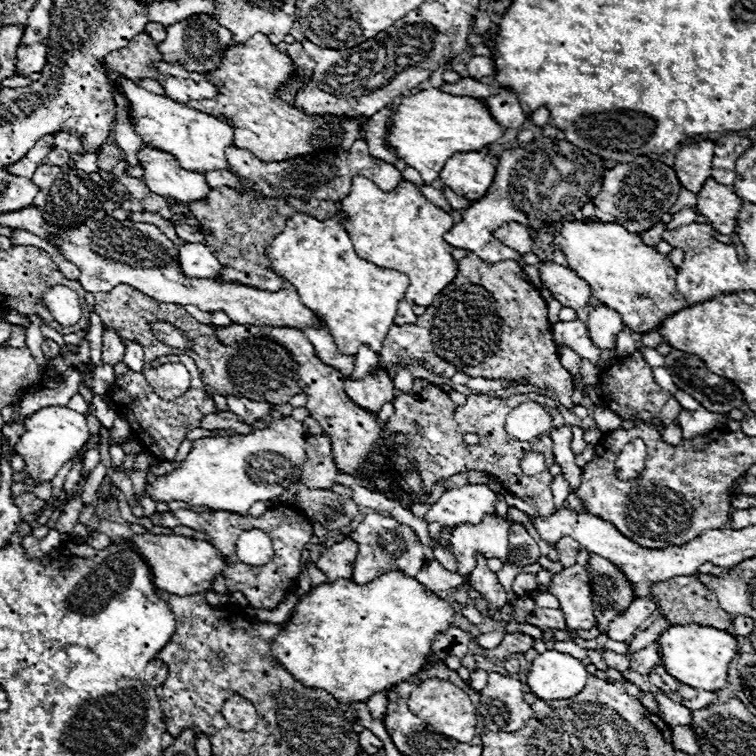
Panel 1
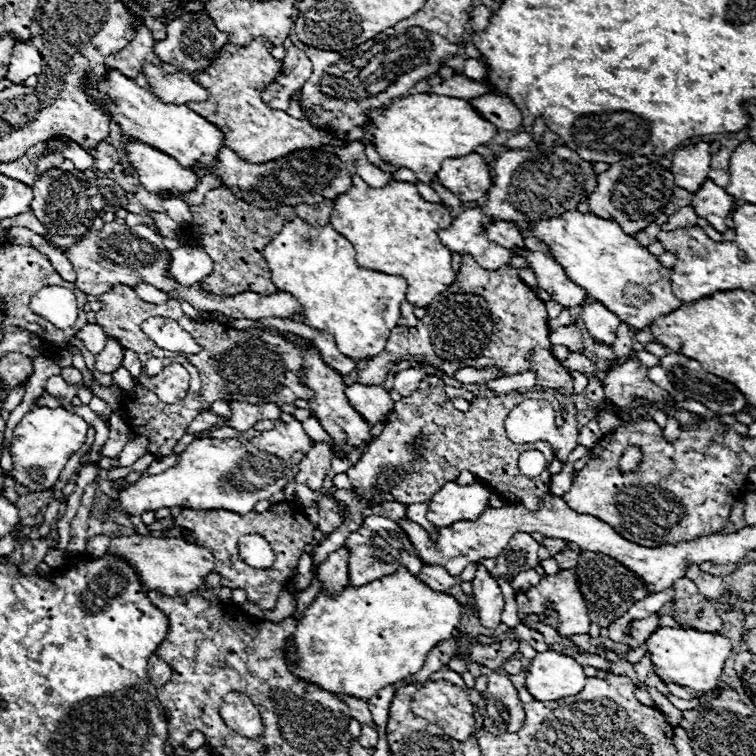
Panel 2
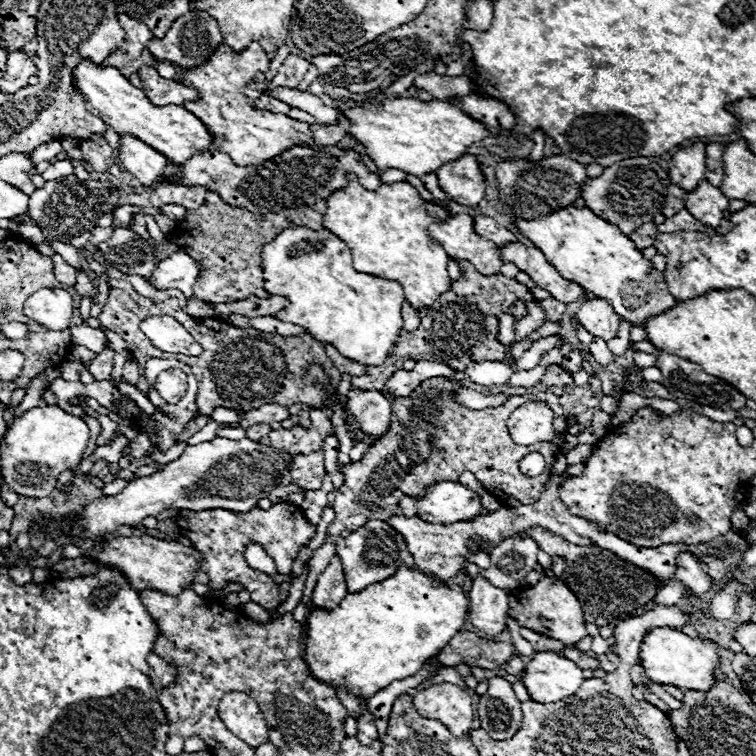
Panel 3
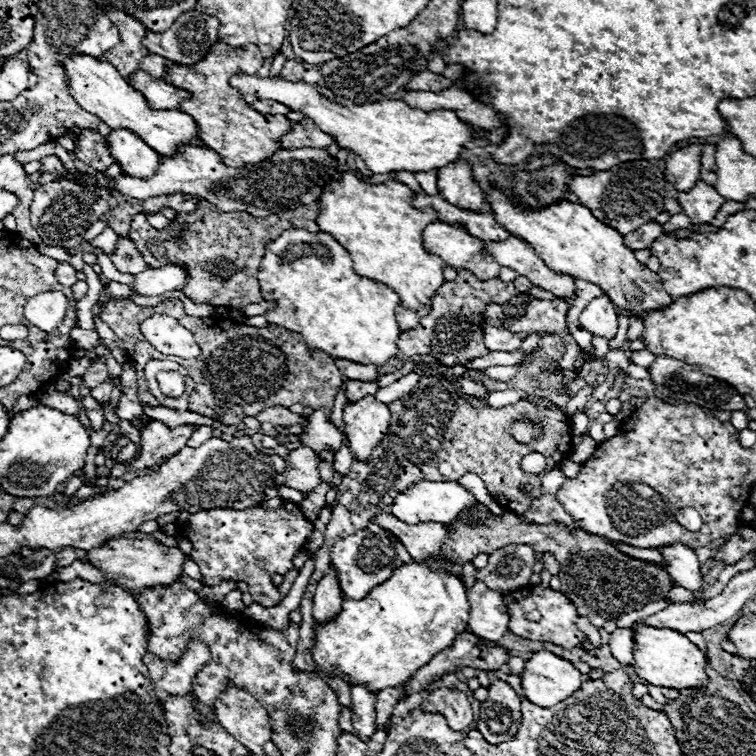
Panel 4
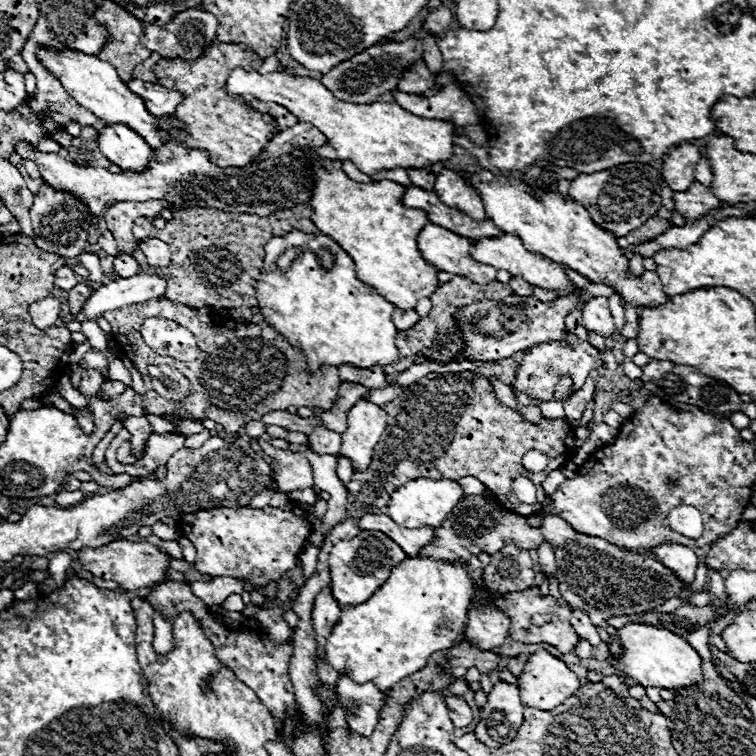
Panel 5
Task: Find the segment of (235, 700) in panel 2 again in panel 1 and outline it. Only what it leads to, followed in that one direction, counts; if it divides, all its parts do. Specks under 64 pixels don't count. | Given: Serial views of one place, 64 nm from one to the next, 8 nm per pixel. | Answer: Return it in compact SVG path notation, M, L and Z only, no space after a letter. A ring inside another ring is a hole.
M230 696L224 704L222 714L234 728L244 730L244 732L252 730L256 726L256 720L258 720L254 706L242 696Z

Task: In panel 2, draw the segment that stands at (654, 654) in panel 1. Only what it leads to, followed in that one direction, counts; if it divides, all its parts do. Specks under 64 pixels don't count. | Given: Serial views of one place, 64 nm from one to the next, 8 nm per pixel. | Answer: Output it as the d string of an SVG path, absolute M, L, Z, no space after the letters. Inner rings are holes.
M646 653L638 663L634 664L634 671L638 679L642 682L652 672L652 662L648 653Z

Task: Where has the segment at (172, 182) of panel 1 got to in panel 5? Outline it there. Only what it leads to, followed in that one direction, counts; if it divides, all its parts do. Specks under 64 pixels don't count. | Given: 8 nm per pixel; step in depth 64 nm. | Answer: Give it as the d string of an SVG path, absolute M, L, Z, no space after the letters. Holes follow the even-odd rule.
M124 124L106 126L98 134L98 146L110 158L112 164L118 164L122 170L134 170L142 174L146 170L146 162L152 158L152 148Z

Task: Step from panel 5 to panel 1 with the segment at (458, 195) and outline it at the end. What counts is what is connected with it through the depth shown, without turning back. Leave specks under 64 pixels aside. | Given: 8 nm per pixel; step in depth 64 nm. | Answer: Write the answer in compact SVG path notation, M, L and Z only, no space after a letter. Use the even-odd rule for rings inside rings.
M474 152L474 154L454 154L440 172L440 180L452 188L456 194L478 200L486 194L492 184L496 166L490 154Z

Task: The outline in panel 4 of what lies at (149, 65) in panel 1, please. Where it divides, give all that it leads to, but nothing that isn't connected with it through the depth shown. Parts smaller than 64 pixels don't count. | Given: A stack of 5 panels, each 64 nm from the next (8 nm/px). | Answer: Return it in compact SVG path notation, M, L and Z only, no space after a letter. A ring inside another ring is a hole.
M108 8L110 20L118 26L122 42L114 48L110 48L102 58L118 68L118 72L128 78L138 70L138 64L142 58L148 56L148 50L142 46L142 38L146 38L146 26L134 18L130 18L126 12Z

